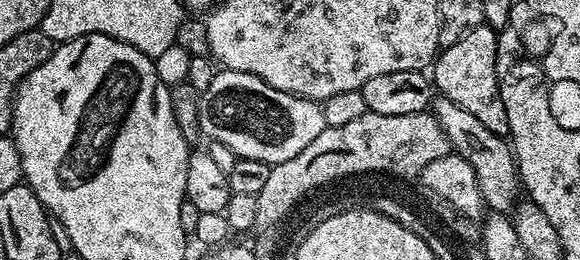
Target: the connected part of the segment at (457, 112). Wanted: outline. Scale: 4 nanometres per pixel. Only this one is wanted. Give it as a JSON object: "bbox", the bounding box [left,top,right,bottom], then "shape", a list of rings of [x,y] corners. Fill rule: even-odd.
{"bbox":[430,98,522,213],"shape":[[[433,98],[430,111],[436,116],[438,125],[442,125],[451,150],[466,161],[470,161],[470,165],[478,177],[485,204],[496,213],[511,212],[521,198],[519,195],[522,195],[522,184],[520,173],[516,170],[516,157],[512,154],[509,140],[505,136],[490,133],[490,129],[486,129],[486,125],[480,124],[471,113],[466,113],[466,109],[454,105],[454,101],[449,99]]]}

